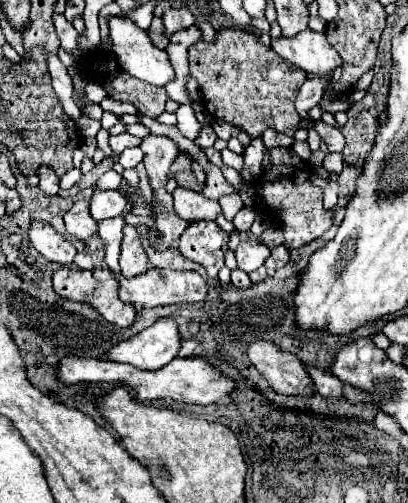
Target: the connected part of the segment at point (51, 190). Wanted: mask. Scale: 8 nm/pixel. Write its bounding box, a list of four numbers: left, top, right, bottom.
[37,166,59,196]

